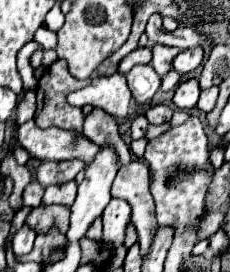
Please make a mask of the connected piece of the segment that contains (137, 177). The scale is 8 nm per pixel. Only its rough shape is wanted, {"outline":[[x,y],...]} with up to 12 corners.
{"outline":[[118,162],[112,196],[132,206],[142,256],[156,236],[148,166]]}

